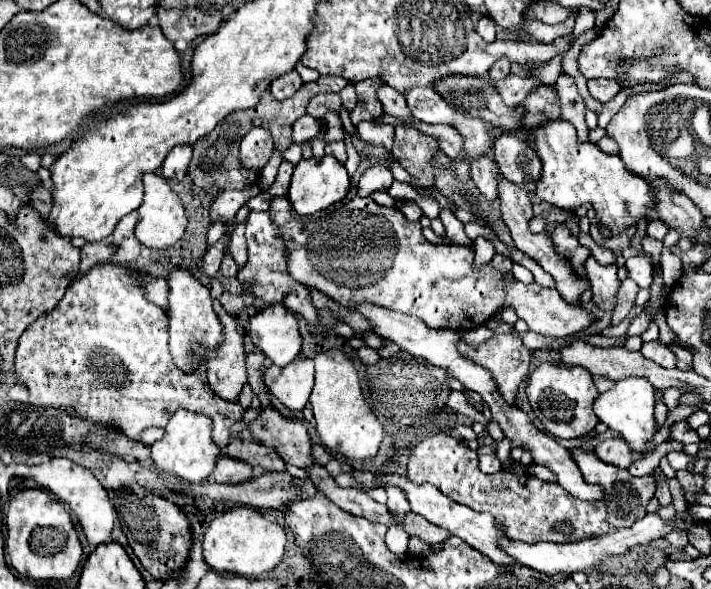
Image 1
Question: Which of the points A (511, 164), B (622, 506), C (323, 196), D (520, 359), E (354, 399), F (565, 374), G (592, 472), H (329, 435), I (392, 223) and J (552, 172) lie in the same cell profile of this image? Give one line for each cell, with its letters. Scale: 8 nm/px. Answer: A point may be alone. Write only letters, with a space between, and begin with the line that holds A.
A
B G
C
D
E H
F
I
J

